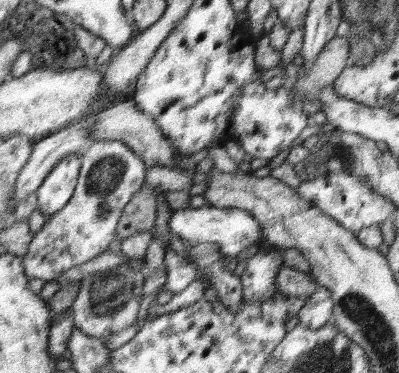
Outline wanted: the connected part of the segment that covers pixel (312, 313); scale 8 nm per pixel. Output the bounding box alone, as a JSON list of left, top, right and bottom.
[296,286,334,328]

